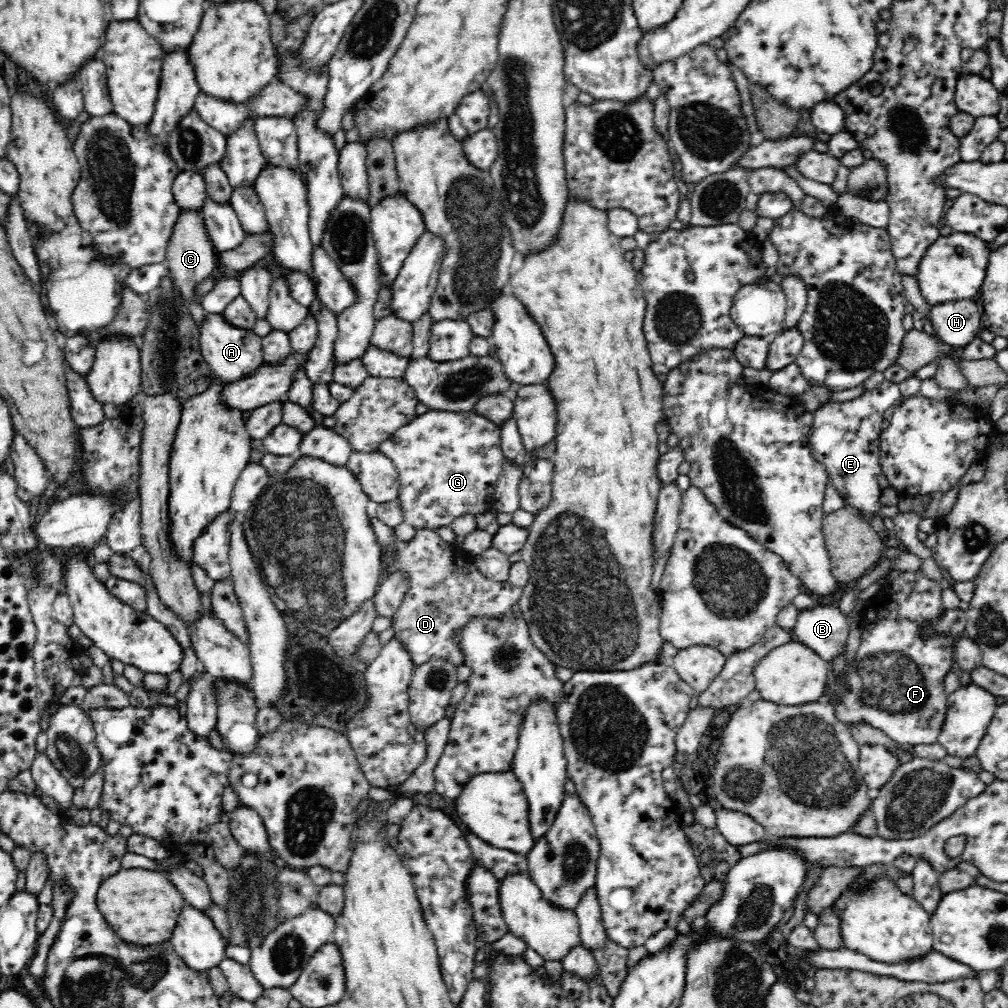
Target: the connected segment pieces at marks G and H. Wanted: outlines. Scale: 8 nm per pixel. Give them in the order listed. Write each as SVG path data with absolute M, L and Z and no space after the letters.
M429 410L392 433L376 451L394 463L400 483L398 500L402 507L403 520L416 529L428 528L435 531L450 527L455 518L467 514L482 514L494 509L493 494L505 463L501 449L501 430L490 420L479 416L475 410L467 413Z
M976 299L948 301L930 308L928 320L936 336L959 348L970 344L982 331L982 306Z

